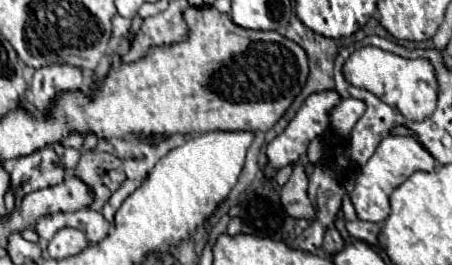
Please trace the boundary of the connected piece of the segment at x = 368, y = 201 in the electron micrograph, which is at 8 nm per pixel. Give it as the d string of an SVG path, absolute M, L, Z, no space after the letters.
M387 136L379 142L375 154L369 158L369 162L361 168L355 188L349 194L353 208L361 220L369 222L383 222L387 214L391 212L389 208L389 196L391 192L401 186L413 172L431 172L435 168L435 160L427 150L413 138L413 136Z

